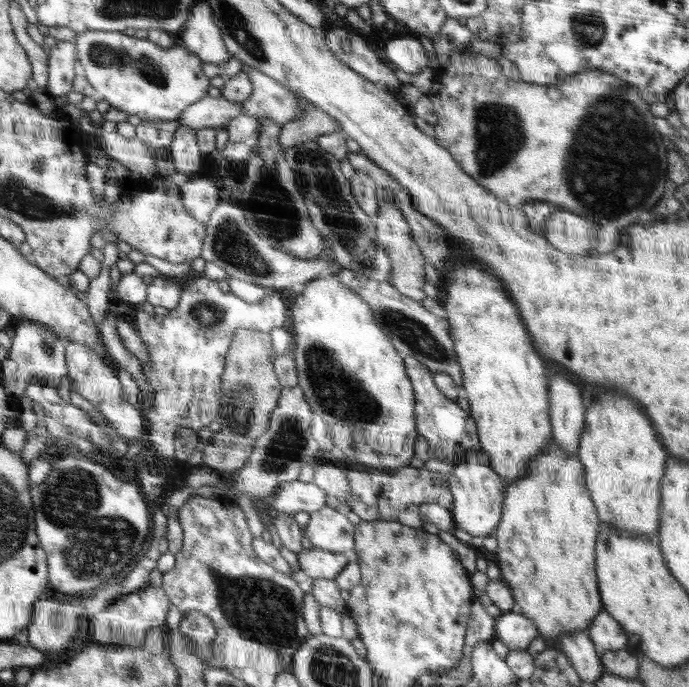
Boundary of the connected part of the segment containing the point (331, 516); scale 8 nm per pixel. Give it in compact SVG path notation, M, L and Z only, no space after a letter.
M327 504L324 508L310 513L310 520L302 532L316 548L345 554L353 552L355 525L348 521L346 512L341 509L333 509Z

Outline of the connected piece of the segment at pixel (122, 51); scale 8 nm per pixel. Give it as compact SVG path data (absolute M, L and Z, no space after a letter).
M88 30L77 35L74 44L78 52L78 61L96 95L108 100L114 108L128 115L134 114L142 121L174 121L190 104L198 102L209 94L210 78L203 73L203 62L184 46L174 45L172 48L161 48L148 38L136 38L116 30Z

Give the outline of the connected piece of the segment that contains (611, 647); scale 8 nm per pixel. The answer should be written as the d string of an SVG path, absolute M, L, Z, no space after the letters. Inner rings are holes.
M600 611L587 630L599 651L615 651L626 648L627 636L618 621L606 611Z

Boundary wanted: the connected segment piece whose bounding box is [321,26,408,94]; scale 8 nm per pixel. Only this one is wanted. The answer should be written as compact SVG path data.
M328 27L321 30L326 47L334 53L338 61L361 74L366 80L384 86L397 94L400 85L408 80L408 73L402 69L394 71L383 64L376 54L369 50L366 40L355 32L348 32L342 27Z

